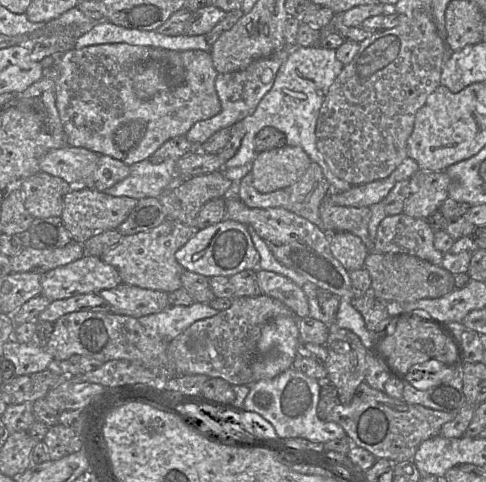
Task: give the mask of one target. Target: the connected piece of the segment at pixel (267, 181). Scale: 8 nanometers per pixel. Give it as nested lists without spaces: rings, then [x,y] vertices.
[[[282,146],[261,152],[251,163],[252,184],[260,193],[285,188],[298,180],[311,162],[299,146]]]

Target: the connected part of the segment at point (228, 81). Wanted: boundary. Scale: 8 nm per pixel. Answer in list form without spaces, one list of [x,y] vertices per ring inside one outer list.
[[[289,48],[274,53],[265,58],[253,61],[247,68],[231,73],[218,73],[215,79],[215,89],[221,103],[221,111],[212,118],[196,122],[185,137],[194,144],[200,146],[214,133],[222,128],[231,128],[235,123],[251,116],[261,99],[272,88],[277,72],[287,60]]]

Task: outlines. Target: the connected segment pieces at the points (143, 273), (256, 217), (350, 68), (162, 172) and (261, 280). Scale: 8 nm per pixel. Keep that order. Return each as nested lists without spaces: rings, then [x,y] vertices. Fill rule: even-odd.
[[[167,218],[149,231],[123,236],[101,258],[117,269],[122,283],[170,293],[182,287],[181,276],[184,269],[177,262],[175,253],[188,242],[195,231],[196,228],[185,225],[177,219]]]
[[[232,196],[225,197],[226,218],[251,226],[264,240],[267,247],[285,267],[295,271],[318,288],[339,297],[354,297],[349,272],[333,256],[329,246],[329,235],[307,219],[284,208],[250,208]]]
[[[413,10],[411,14],[398,15],[399,24],[389,30],[373,33],[370,37],[359,43],[359,49],[353,60],[344,65],[340,74],[337,76],[323,101],[319,110],[315,136],[316,146],[322,154],[331,172],[338,178],[344,180],[352,186],[366,184],[375,180],[387,178],[402,162],[407,158],[407,141],[413,131],[415,115],[425,104],[428,96],[441,84],[441,73],[446,55],[446,43],[438,34],[432,16],[423,10]]]
[[[145,159],[129,166],[129,175],[105,193],[114,197],[131,197],[140,200],[148,197],[159,197],[168,189],[175,174],[176,162],[166,159],[161,166],[152,167],[152,163]]]
[[[257,269],[256,277],[261,294],[285,304],[297,319],[309,316],[307,296],[300,286],[285,276],[271,271]]]

